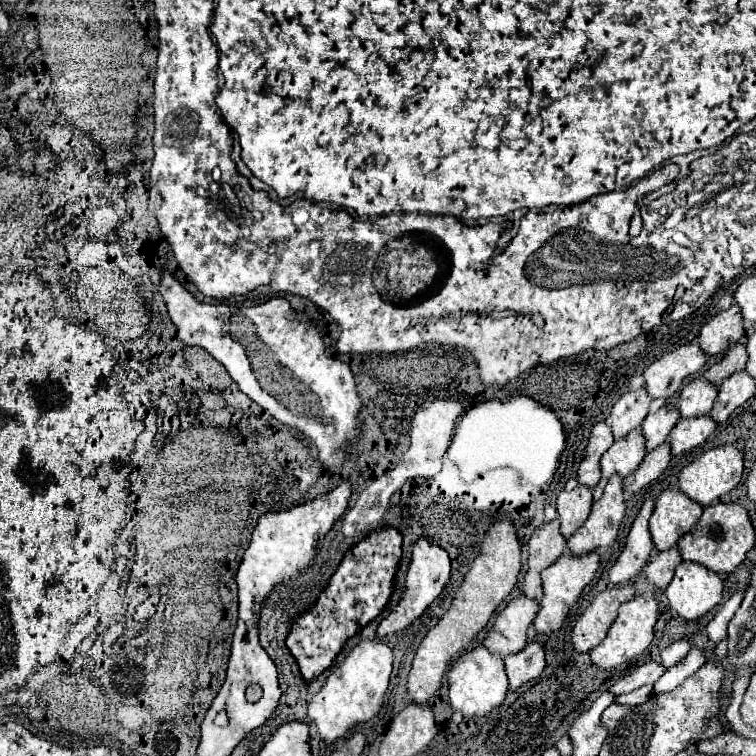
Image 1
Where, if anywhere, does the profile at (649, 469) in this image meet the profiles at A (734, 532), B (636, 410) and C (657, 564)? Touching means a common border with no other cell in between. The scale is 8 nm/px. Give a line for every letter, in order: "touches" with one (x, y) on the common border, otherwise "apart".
A: apart
B: apart
C: apart

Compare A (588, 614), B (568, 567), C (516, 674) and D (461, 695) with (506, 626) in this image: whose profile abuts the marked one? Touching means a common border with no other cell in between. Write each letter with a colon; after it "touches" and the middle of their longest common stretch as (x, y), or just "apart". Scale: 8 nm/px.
A: apart
B: touches (536, 614)
C: touches (516, 651)
D: touches (492, 652)

